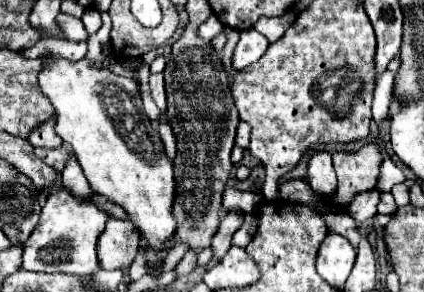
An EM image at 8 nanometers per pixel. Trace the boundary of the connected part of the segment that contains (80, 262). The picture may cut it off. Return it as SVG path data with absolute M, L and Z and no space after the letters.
M54 184L48 190L48 198L40 212L38 226L30 234L28 242L24 244L22 268L34 272L62 272L62 274L76 274L76 276L92 276L100 268L96 256L96 242L108 218L110 218L108 212L96 204L94 196L80 200L62 184Z

